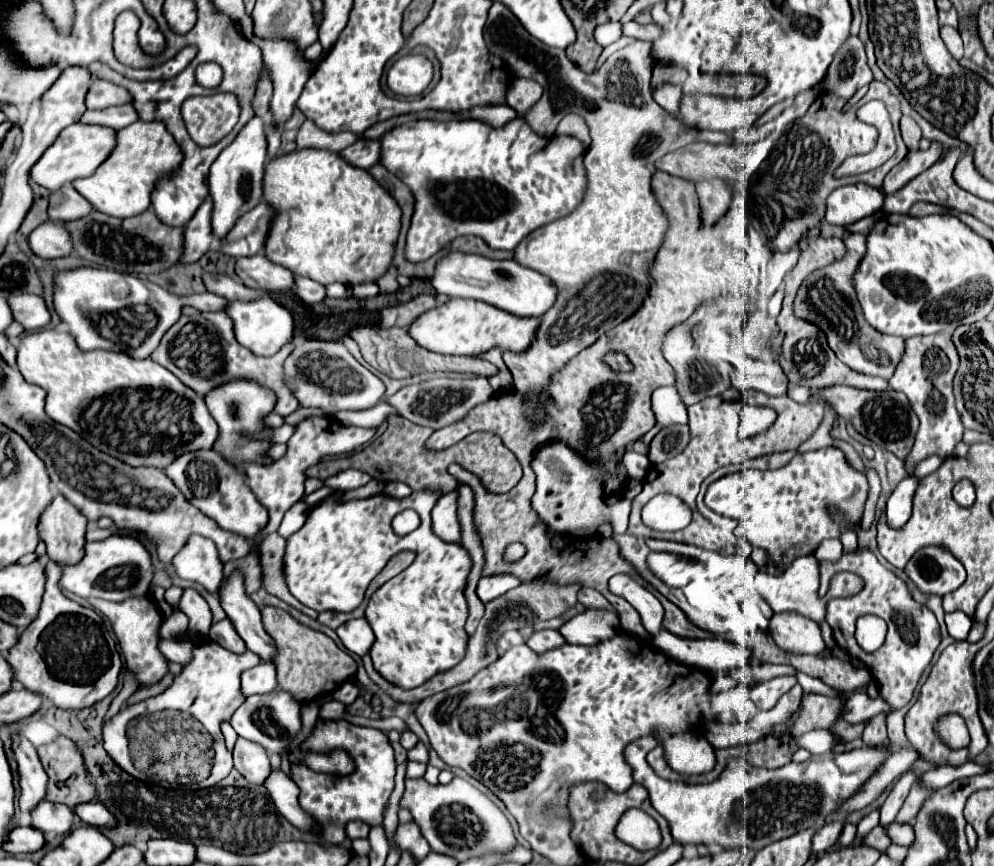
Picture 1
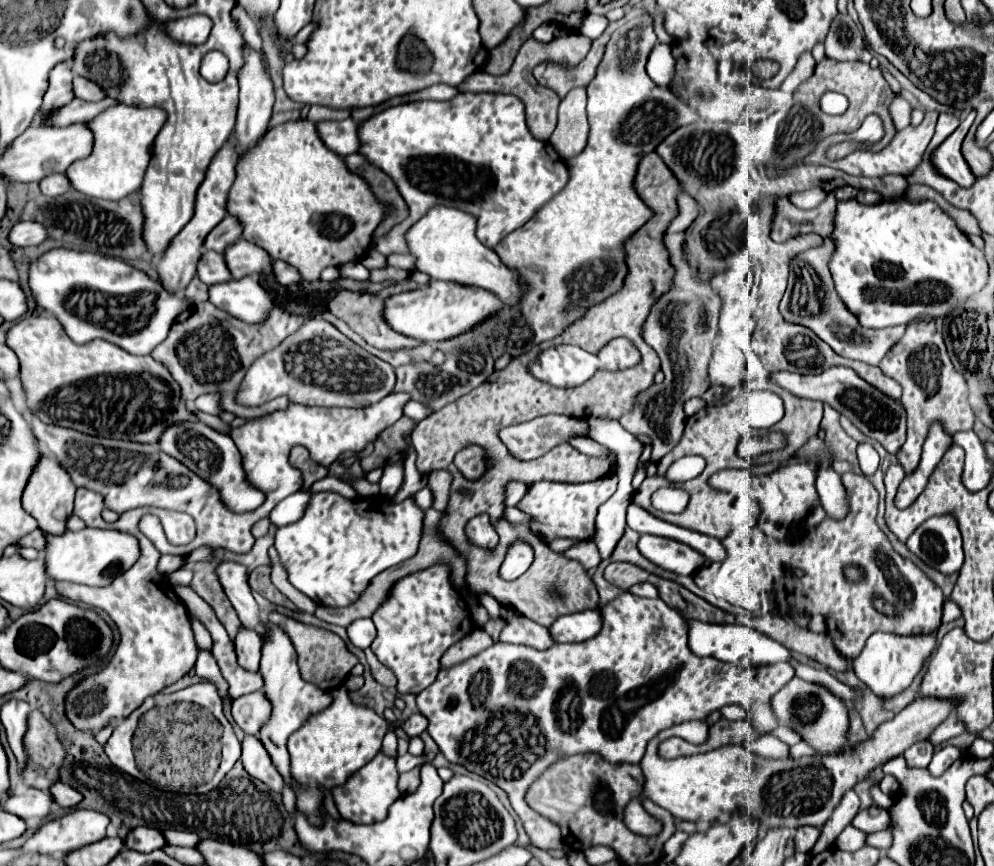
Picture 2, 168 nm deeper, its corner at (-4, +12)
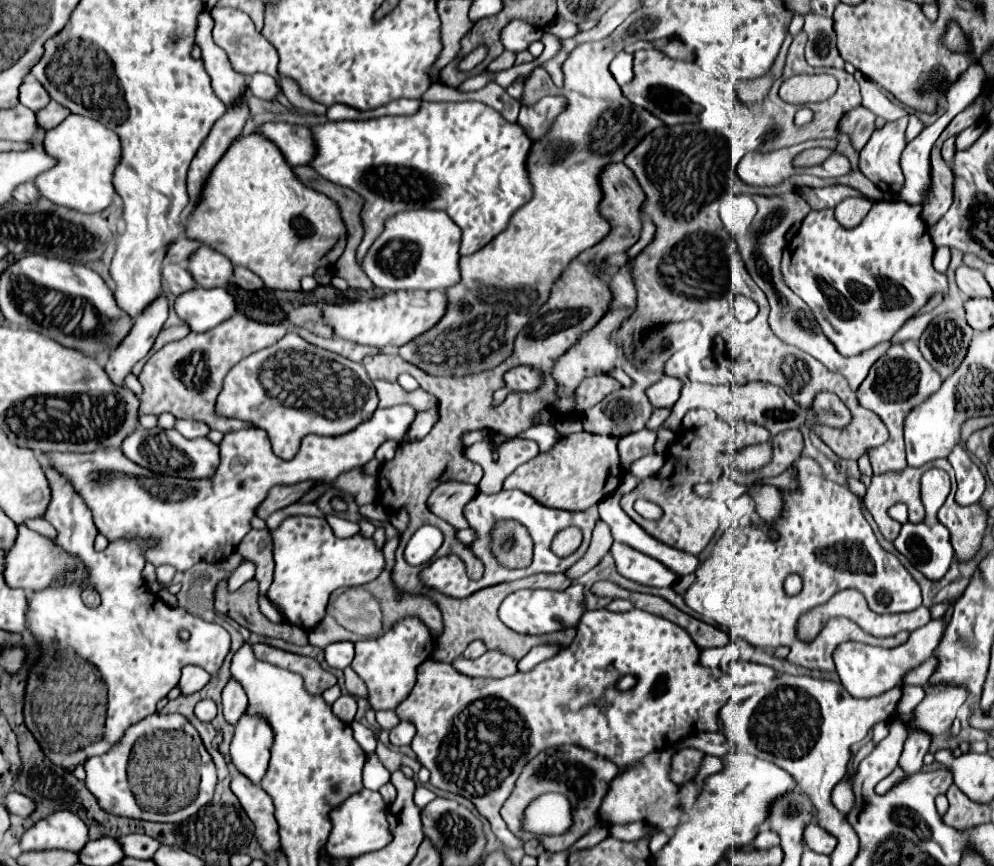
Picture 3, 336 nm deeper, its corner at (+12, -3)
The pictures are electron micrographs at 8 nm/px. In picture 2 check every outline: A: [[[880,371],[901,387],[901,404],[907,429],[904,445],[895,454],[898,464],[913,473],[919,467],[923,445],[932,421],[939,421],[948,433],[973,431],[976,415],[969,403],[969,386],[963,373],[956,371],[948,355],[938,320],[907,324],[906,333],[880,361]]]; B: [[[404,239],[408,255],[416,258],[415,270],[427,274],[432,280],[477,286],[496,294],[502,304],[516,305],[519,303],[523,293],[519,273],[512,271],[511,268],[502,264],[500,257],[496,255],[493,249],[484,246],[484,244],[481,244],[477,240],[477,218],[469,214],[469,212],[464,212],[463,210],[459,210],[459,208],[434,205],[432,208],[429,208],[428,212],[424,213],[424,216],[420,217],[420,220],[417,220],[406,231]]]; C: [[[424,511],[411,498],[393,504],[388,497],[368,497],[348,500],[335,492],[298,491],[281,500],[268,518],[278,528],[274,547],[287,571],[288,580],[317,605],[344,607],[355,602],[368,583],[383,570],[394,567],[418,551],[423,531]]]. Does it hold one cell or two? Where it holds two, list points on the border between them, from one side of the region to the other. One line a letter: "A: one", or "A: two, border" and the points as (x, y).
A: one
B: one
C: two, border (311, 493), (301, 517), (278, 527)

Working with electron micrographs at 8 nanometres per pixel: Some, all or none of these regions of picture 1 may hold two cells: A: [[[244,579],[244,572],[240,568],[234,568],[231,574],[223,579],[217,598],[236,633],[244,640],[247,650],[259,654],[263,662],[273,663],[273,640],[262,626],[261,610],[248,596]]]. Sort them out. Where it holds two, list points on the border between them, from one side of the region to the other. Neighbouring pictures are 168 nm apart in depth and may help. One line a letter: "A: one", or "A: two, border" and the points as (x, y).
A: one

